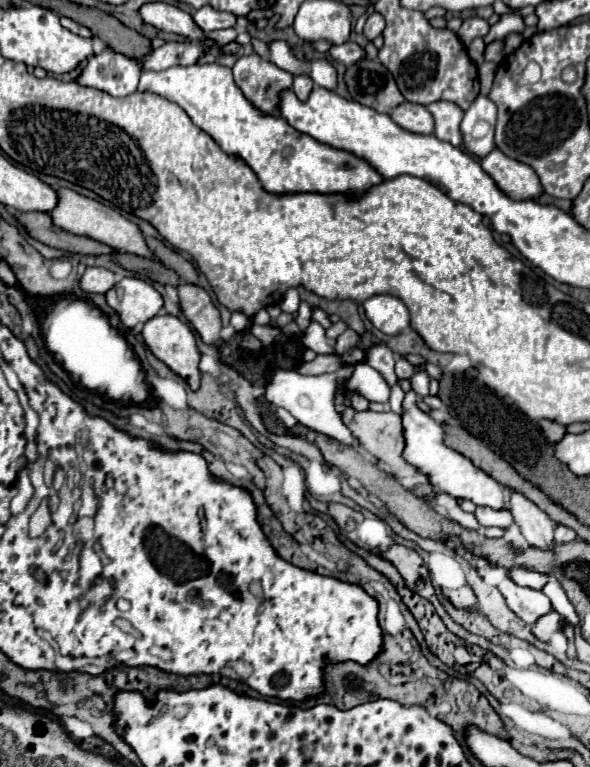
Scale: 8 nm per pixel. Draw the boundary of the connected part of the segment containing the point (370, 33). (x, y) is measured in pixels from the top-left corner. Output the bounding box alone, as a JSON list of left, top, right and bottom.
[364,12,384,40]

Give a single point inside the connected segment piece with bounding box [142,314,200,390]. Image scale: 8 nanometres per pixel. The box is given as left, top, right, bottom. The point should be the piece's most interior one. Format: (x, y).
(169, 339)

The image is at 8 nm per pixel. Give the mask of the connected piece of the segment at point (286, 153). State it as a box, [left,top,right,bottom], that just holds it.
[140,64,384,198]

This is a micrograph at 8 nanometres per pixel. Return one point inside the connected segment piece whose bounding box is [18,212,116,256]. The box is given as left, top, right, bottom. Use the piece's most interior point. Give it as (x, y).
(39, 225)

